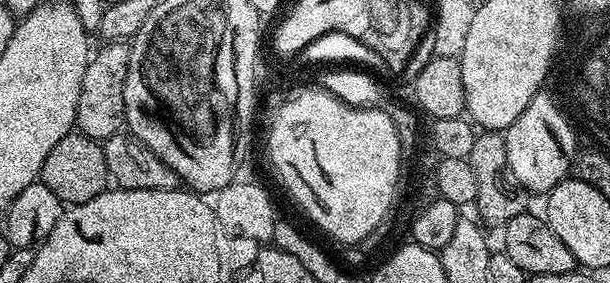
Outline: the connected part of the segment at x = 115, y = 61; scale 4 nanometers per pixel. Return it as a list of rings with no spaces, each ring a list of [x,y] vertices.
[[[106,42],[103,48],[89,57],[84,70],[83,88],[80,90],[79,105],[76,106],[77,131],[88,138],[104,142],[109,136],[117,136],[123,131],[126,119],[124,106],[124,82],[128,78],[130,44],[126,42]]]

